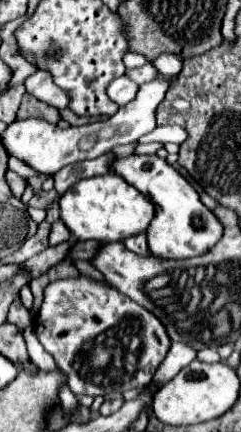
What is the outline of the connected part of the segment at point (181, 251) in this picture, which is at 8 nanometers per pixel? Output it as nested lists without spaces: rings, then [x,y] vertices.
[[[127,155],[115,157],[109,163],[111,171],[123,177],[139,193],[143,193],[155,207],[153,223],[147,229],[149,249],[161,259],[187,259],[207,253],[221,239],[221,223],[217,217],[201,203],[197,191],[187,183],[187,179],[175,171],[165,159],[157,155]]]

